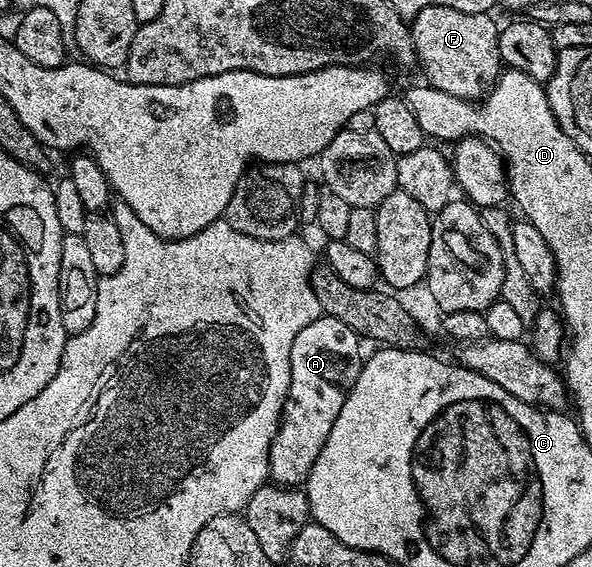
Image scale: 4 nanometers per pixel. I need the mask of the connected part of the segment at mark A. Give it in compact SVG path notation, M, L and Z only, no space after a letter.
M325 314L299 329L299 337L291 345L291 385L269 450L269 479L276 486L300 488L308 479L315 457L323 453L335 417L361 372L361 344L351 326Z

